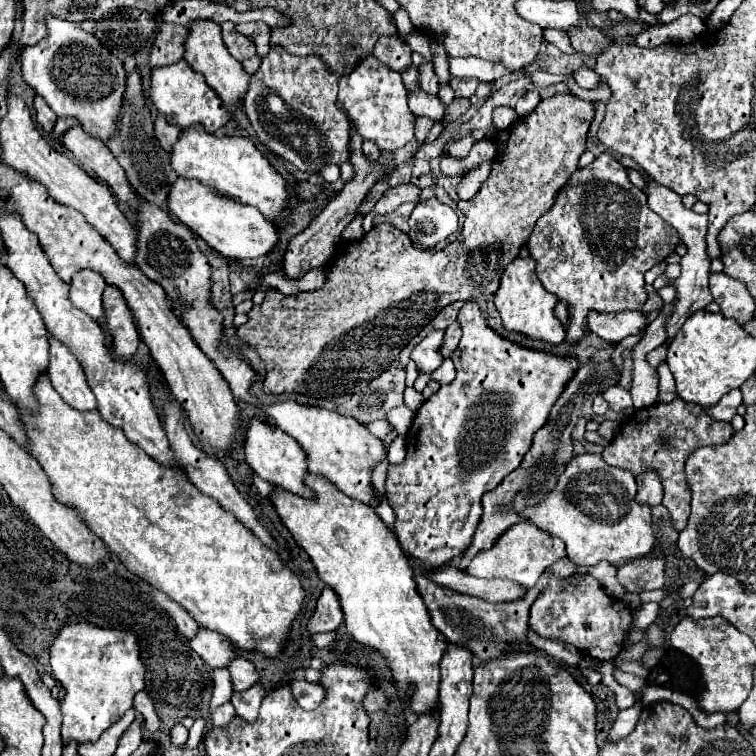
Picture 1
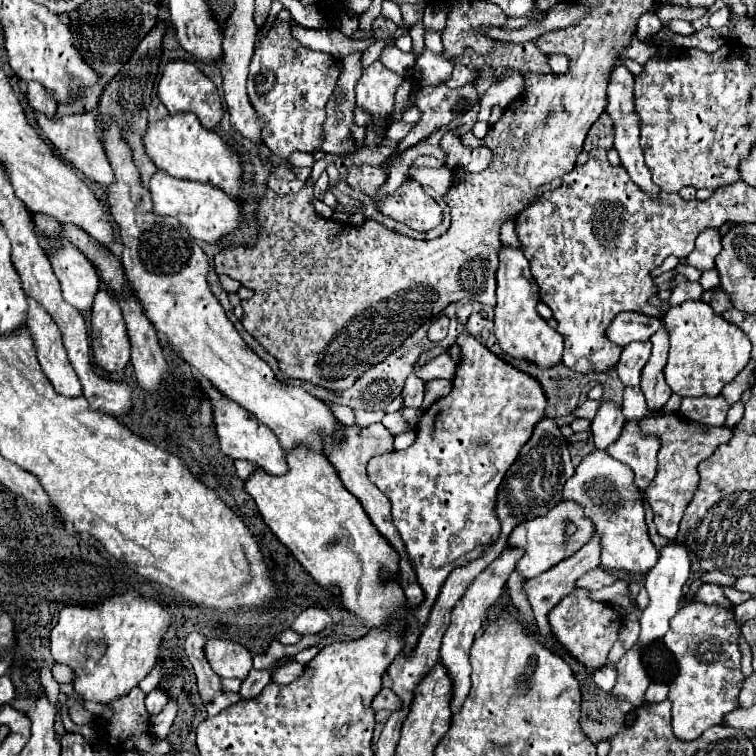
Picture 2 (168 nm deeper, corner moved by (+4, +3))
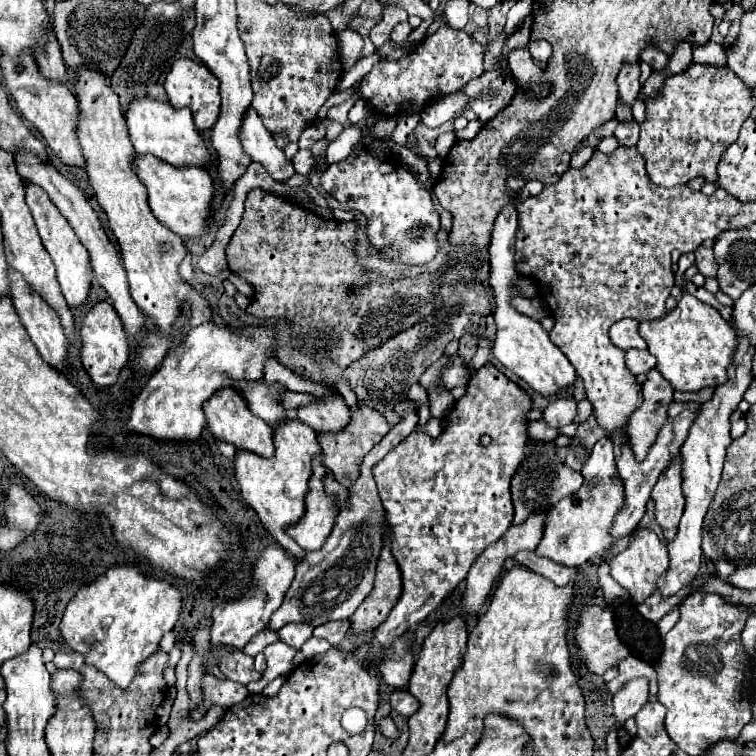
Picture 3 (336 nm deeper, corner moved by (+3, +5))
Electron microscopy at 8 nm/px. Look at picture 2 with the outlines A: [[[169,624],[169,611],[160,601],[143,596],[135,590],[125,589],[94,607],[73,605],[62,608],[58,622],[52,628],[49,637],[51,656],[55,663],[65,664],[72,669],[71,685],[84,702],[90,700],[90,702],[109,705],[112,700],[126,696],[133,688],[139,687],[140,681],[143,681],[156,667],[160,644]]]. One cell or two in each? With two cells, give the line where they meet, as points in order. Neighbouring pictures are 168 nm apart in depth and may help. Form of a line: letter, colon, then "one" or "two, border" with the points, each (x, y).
A: one

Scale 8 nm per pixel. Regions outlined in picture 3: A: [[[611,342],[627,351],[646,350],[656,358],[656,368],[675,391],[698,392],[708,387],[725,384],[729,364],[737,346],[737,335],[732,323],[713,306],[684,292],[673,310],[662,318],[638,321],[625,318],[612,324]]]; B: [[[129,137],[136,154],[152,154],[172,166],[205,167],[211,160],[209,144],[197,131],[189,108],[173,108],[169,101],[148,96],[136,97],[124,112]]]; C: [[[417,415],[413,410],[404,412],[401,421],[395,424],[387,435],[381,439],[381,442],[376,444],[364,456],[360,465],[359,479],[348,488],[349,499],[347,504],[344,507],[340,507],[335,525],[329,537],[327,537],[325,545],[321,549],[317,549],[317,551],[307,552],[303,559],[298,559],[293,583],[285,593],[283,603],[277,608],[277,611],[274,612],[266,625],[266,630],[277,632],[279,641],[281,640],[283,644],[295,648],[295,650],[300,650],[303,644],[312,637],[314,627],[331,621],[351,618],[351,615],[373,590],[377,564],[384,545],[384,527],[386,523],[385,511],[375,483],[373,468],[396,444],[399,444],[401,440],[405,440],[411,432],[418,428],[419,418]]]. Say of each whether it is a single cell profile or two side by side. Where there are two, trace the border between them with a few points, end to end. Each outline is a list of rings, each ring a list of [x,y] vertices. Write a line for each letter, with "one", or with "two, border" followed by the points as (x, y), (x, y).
A: two, border (640, 321), (637, 328), (638, 333), (644, 339), (647, 348)
B: one
C: two, border (314, 626), (306, 622), (290, 622), (286, 623), (277, 632)

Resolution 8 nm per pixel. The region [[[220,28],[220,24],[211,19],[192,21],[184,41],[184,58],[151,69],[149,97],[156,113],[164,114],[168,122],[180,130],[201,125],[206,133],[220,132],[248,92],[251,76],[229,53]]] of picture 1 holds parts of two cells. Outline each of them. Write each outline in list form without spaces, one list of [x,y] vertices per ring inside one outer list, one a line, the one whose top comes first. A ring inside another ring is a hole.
[[[200,19],[192,21],[189,24],[188,35],[184,41],[184,58],[188,65],[197,73],[200,73],[206,84],[208,84],[217,95],[222,99],[229,112],[241,106],[241,100],[244,99],[250,86],[250,75],[246,73],[234,56],[229,53],[224,41],[220,24],[211,19]]]
[[[179,59],[176,63],[151,69],[150,98],[156,113],[166,116],[168,122],[176,128],[188,129],[195,125],[203,126],[206,133],[218,133],[231,119],[231,112],[222,102],[222,99],[212,89],[204,77],[194,71],[185,59]]]

